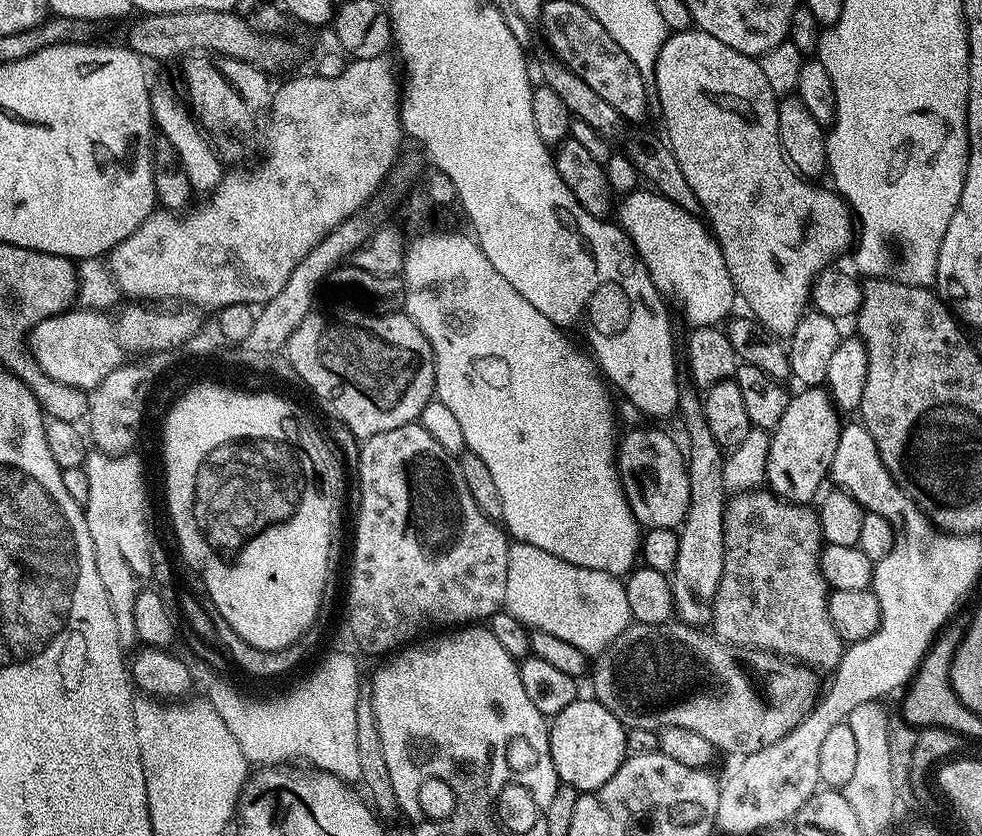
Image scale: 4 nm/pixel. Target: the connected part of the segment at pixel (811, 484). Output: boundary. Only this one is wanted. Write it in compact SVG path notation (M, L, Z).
M820 388L800 390L797 396L789 399L782 422L771 429L768 461L765 464L766 484L778 495L796 504L804 504L812 499L815 501L821 495L820 487L824 480L826 484L829 479L834 450L838 450L842 422L836 416L838 410L831 395Z

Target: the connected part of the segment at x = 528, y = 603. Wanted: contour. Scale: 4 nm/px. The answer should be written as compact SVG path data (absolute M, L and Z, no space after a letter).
M519 542L508 546L504 602L521 624L546 630L546 634L554 634L586 654L605 652L633 623L621 577L574 566L554 554L546 554L546 550L538 550L538 546Z

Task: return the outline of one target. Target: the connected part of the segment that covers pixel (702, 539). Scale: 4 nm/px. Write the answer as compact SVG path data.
M695 391L681 393L680 414L684 416L688 448L686 444L686 463L690 478L690 506L684 523L679 529L678 559L675 569L670 573L672 600L675 615L694 628L701 627L713 617L712 603L720 588L724 569L725 550L724 508L728 494L723 480L724 452L717 446L714 436L706 422L703 407L696 398Z

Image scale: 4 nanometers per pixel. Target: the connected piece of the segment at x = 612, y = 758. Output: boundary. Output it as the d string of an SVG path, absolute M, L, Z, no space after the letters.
M578 698L566 710L551 717L548 730L550 758L554 758L557 781L576 788L579 793L601 788L620 769L628 752L624 725L595 698L587 699Z

